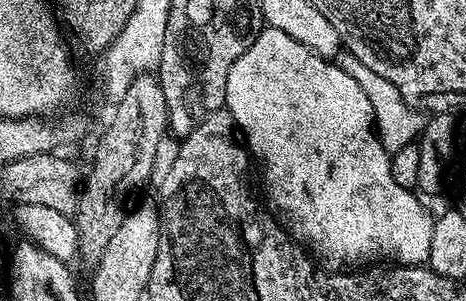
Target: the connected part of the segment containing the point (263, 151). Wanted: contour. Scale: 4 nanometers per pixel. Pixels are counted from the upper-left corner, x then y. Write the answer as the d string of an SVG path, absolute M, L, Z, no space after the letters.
M269 26L263 27L263 29L263 32L261 29L251 39L249 48L236 58L236 62L228 70L225 107L229 108L230 115L233 116L235 125L239 129L250 128L250 112L274 112L274 116L282 116L282 120L286 120L286 132L282 132L282 143L277 148L258 148L258 156L256 157L256 160L266 160L266 173L260 176L260 180L261 183L266 184L267 201L265 200L265 203L268 205L269 211L273 213L278 223L307 252L317 257L327 269L350 270L355 266L369 265L371 262L393 262L398 266L425 265L430 259L435 217L429 216L425 206L394 177L394 172L390 169L391 153L384 150L384 146L378 140L377 132L374 131L372 102L368 102L364 90L360 90L360 85L356 83L356 78L352 78L352 74L348 74L337 63L317 56L313 48L305 48L300 42L296 42L296 38L288 38L288 34Z

